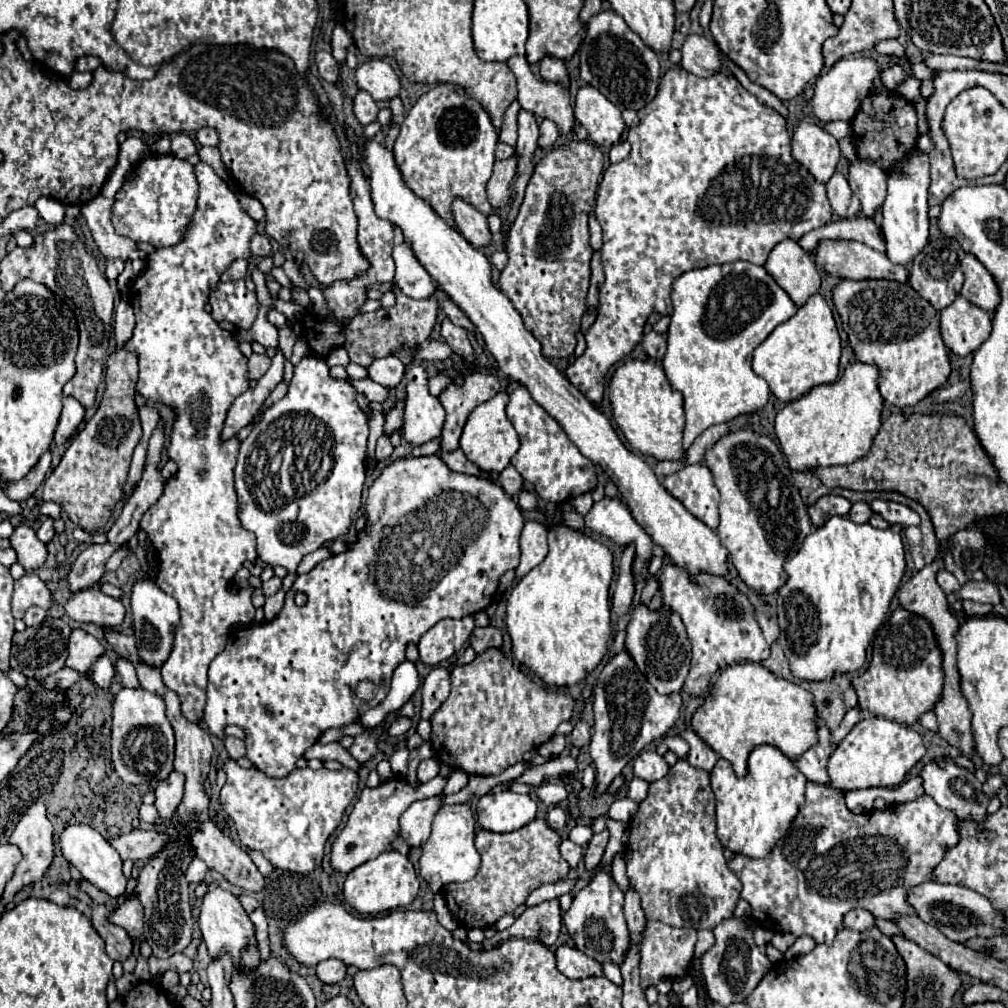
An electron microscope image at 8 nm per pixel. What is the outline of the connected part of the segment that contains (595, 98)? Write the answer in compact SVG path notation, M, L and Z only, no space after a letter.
M582 86L574 102L576 120L588 130L588 136L598 146L614 146L624 134L620 110L596 88Z

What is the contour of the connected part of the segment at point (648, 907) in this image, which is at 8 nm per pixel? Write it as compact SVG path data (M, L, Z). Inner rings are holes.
M678 760L668 776L650 784L648 796L640 802L636 816L630 822L630 838L624 850L628 878L632 888L642 898L642 910L648 920L662 920L672 926L684 926L694 930L714 930L722 920L734 916L734 904L740 898L740 880L728 868L724 848L716 838L714 794L710 788L710 776L704 770L690 766L686 760Z

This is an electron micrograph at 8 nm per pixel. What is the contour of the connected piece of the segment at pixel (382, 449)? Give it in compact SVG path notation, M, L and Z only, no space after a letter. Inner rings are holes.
M382 435L376 444L375 459L377 461L385 460L391 456L393 450L389 437Z

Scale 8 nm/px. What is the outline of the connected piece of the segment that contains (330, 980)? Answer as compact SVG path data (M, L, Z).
M322 960L316 966L316 976L326 984L338 984L346 976L346 964L342 960Z

